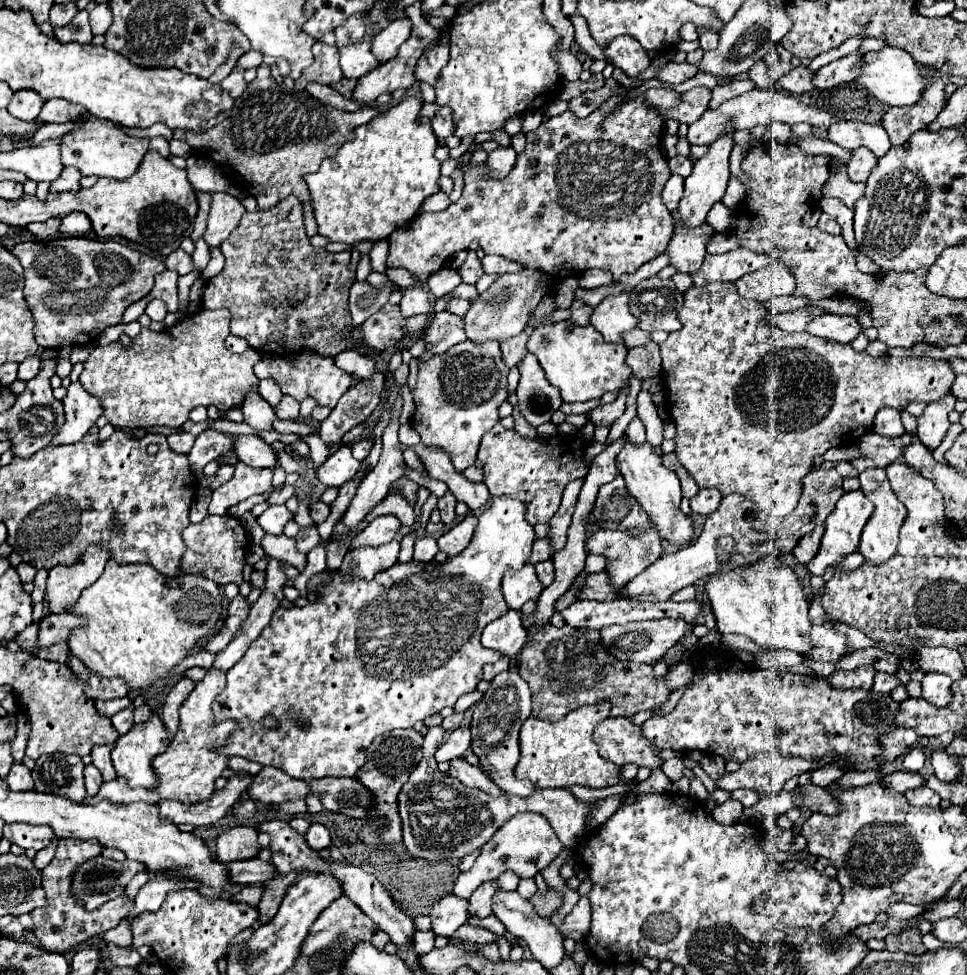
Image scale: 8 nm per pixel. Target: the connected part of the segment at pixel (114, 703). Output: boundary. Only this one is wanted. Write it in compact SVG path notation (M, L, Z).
M115 698L115 700L95 700L95 708L99 714L111 718L113 714L117 714L119 710L127 708L131 704L129 698Z

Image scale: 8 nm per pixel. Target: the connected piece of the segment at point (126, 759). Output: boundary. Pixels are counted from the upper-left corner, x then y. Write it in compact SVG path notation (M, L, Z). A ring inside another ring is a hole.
M153 714L145 724L133 726L125 736L119 736L119 740L113 746L111 758L113 758L113 766L119 778L127 780L127 786L131 788L145 788L145 790L157 790L159 788L159 774L153 768L153 760L155 756L163 754L169 746L169 734L165 732L165 726L161 724L159 716Z

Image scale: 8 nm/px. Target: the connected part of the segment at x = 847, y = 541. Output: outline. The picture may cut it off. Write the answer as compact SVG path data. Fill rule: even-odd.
M853 490L853 492L845 492L839 500L837 500L837 506L835 510L829 514L827 522L825 522L825 534L821 538L821 548L819 548L819 554L813 558L813 562L807 564L807 570L809 574L819 574L823 576L825 568L843 560L847 554L855 552L857 546L859 546L859 538L861 538L861 530L863 526L867 524L869 516L873 514L875 506L865 498L865 494L861 490Z

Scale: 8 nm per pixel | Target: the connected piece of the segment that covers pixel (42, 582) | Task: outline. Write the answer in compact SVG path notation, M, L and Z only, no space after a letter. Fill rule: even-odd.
M42 568L41 570L37 571L36 576L33 580L34 590L30 594L32 599L32 606L44 600L47 577L48 577L48 570Z

